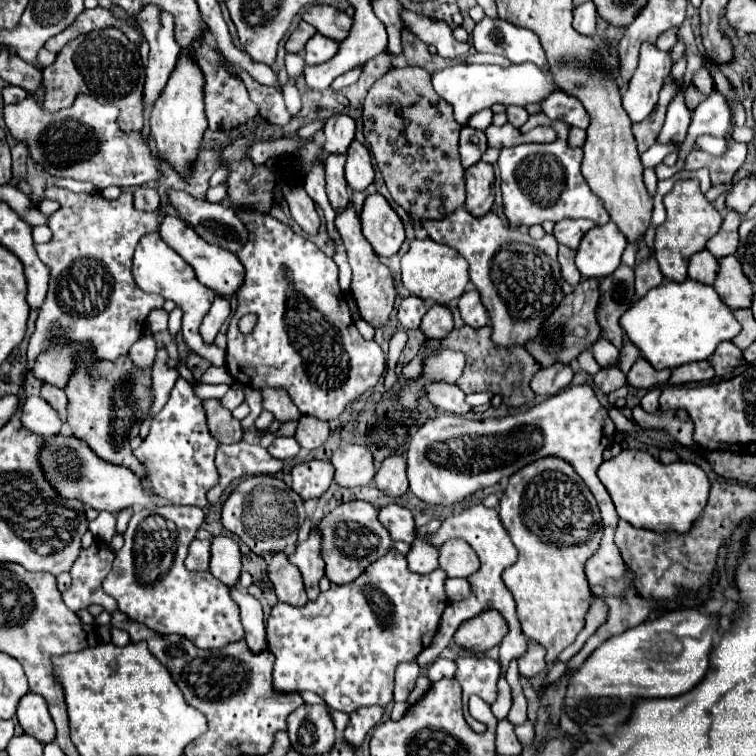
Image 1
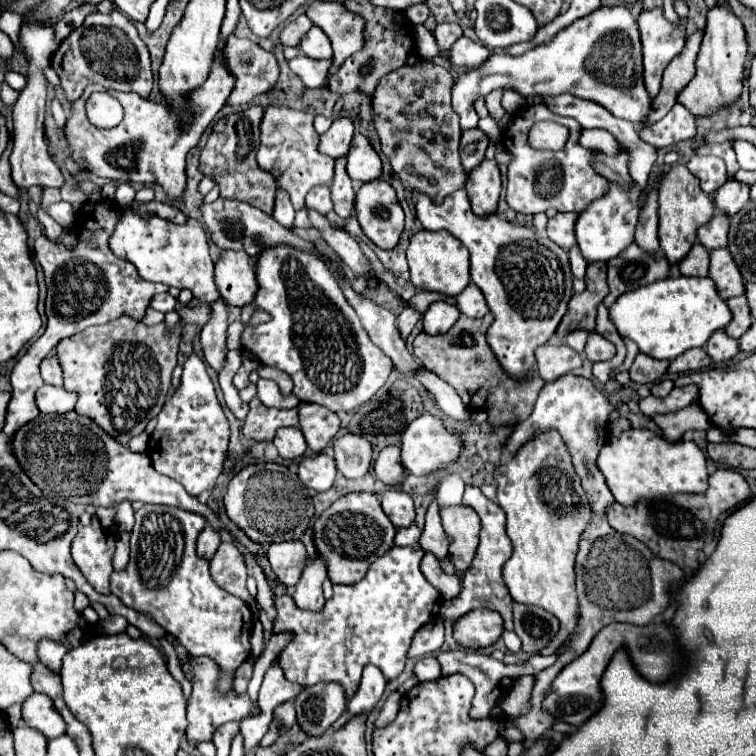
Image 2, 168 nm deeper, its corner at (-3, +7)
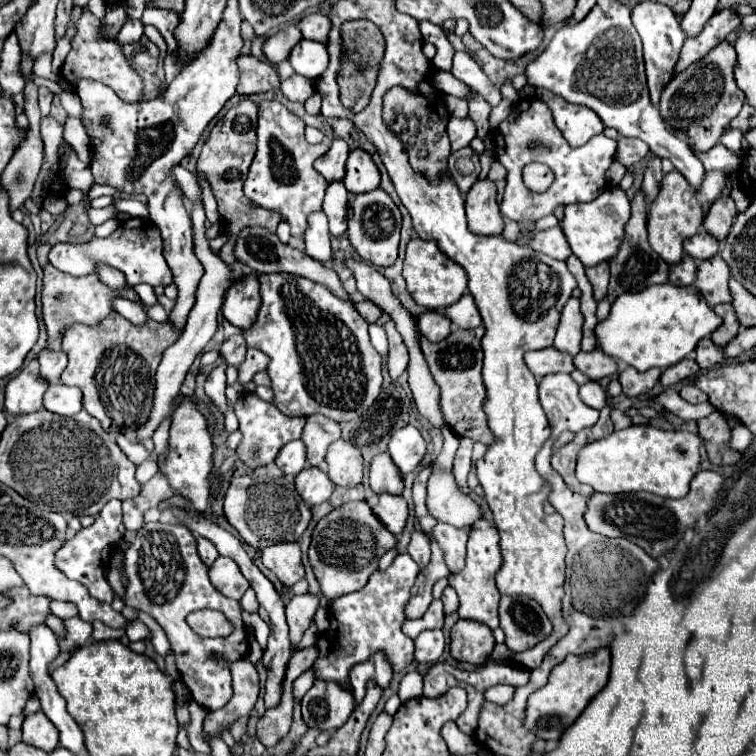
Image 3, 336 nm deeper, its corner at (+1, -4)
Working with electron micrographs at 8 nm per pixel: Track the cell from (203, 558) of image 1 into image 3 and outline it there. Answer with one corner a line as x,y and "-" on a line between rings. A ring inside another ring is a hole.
199,537
199,539
197,539
197,551
199,551
201,561
203,561
207,567
211,567
211,565
215,563
215,559
219,557
219,553
217,553
215,545
213,545
209,539
203,539
203,537

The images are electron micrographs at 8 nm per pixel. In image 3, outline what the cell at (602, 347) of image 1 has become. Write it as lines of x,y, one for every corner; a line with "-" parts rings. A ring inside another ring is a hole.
595,349
591,353
577,353
573,363
581,373
585,373
593,381
599,381
603,377
611,377
619,369
617,361
611,359
609,355
605,355
603,351
599,351
599,349

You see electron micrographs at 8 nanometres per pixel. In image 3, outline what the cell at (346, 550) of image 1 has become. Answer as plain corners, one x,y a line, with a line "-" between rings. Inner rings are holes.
365,501
345,503
325,515
313,529
309,563
321,585
321,593
329,599
353,593
365,587
369,575
377,569
383,553
397,545
397,537
387,531
387,527
373,515

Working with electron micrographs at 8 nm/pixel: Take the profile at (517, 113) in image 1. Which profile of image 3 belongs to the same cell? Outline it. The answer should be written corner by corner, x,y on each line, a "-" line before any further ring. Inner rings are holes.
463,51
455,53
451,73
463,83
467,83
471,89
475,89
479,95
483,95
483,99
491,107
499,105
499,101
502,100
501,91
491,83
491,79
483,73
483,69
473,61
469,53
463,53

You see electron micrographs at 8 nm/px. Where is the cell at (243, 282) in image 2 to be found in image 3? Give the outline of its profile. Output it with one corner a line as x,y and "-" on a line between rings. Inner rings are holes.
247,275
227,291
227,299
221,307
223,317
245,331
245,327
251,327
257,319
257,311
261,307
261,295
259,295
259,281
255,275

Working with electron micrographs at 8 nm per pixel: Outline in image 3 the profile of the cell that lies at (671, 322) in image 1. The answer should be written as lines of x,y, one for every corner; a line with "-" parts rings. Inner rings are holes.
665,283
619,295
611,305
609,317
595,325
595,337
605,355
625,361
637,371
647,371
651,367
663,371
691,355
699,339
711,335
719,325
721,319
693,285
675,287

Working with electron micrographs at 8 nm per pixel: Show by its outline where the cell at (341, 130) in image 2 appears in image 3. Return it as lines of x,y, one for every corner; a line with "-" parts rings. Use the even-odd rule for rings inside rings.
333,139
331,151
315,161
315,169
327,179
327,183
341,181
345,177
345,161
349,155
349,147
343,139

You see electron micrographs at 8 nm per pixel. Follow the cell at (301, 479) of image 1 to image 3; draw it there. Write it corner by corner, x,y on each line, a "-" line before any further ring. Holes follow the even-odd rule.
307,467
295,477
295,487
297,493
303,497
303,501
309,501
307,505
311,507
327,501
335,485
329,481
327,473
321,471
319,467

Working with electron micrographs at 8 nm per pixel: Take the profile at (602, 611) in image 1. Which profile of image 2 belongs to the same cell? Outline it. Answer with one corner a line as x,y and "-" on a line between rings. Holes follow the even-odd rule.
457,650
457,652
441,652
437,656
437,660
441,662
441,670
443,670
443,676
447,674
453,674
453,672
459,672
459,674
465,674
473,686
475,686
475,698
473,698
473,708
469,712
471,718
487,718
491,708
497,706
501,702
501,698
509,692
509,686
513,680
517,680
519,676
523,674
537,674
541,672
543,668
551,666
553,662
556,662
558,656
553,654
550,656
541,656
541,654
535,654
531,656
531,660
527,664
503,664
499,660
495,660
493,656
487,656
487,654
477,654
477,652
465,652
465,650

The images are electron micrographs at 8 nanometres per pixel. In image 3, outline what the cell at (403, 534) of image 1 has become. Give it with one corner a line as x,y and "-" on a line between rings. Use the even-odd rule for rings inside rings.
379,495
379,503
373,511
393,535
399,535
403,531
407,523
407,501
401,495

